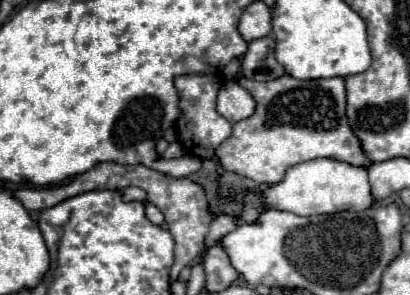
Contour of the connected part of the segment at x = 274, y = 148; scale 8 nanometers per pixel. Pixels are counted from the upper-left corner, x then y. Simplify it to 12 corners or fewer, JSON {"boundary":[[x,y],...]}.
{"boundary":[[344,78],[236,82],[256,112],[216,150],[276,184],[322,156],[372,164],[348,126]]}

